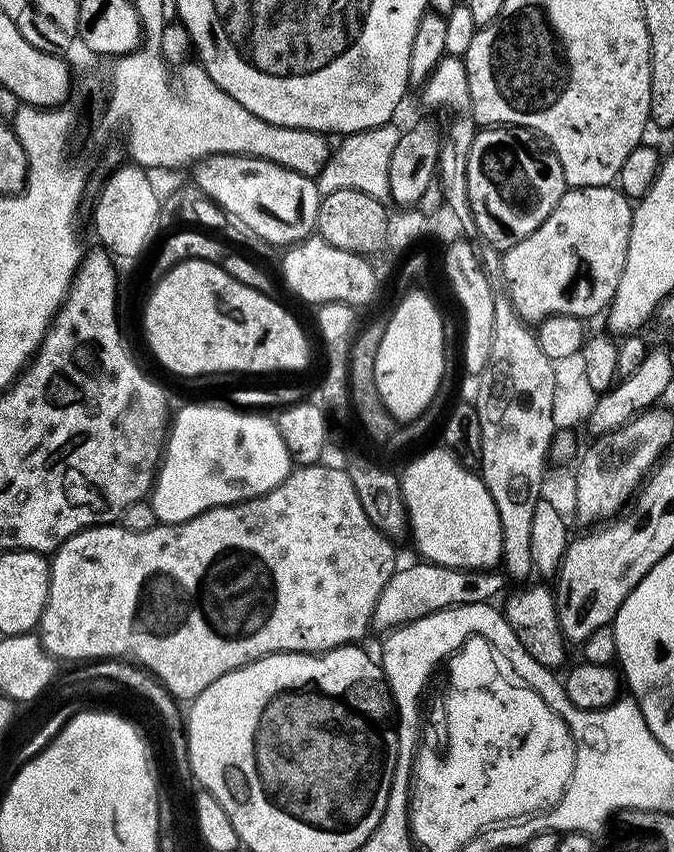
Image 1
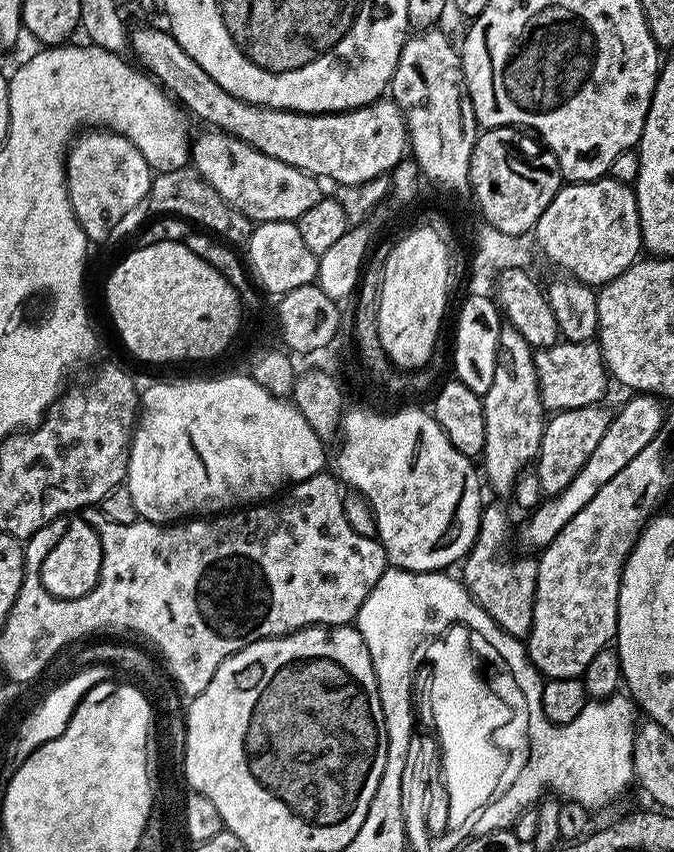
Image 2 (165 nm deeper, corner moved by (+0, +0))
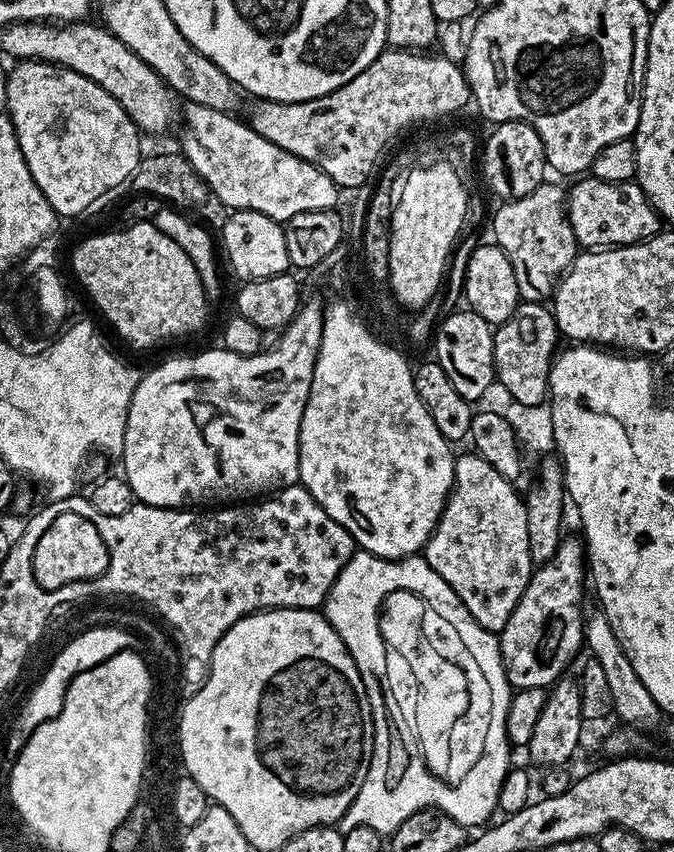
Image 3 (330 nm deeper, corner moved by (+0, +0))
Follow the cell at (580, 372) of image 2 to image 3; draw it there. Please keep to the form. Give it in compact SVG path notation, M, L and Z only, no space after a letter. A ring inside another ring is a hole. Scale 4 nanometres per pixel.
M539 302L520 303L515 313L493 331L495 379L508 389L514 400L526 406L541 406L548 398L548 378L551 362L555 357L557 342L560 342L559 328L551 309Z

